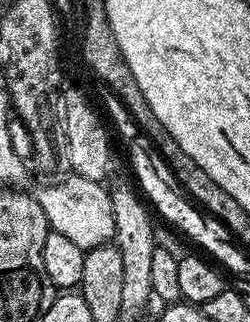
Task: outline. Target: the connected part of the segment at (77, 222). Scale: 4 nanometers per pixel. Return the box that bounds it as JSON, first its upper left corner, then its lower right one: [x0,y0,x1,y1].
[38,176,116,251]

